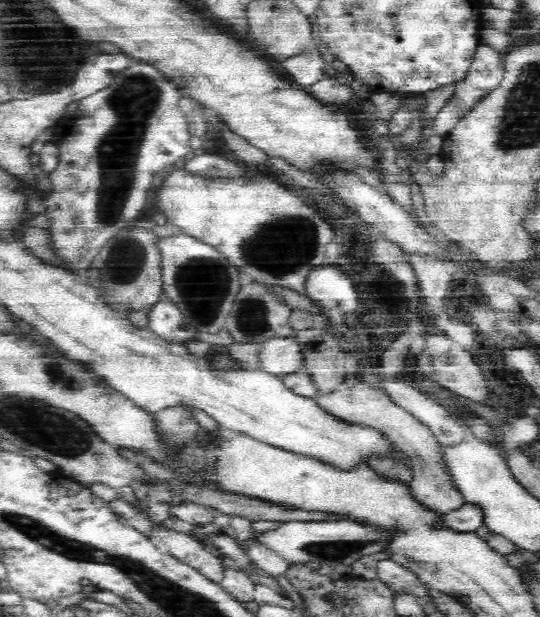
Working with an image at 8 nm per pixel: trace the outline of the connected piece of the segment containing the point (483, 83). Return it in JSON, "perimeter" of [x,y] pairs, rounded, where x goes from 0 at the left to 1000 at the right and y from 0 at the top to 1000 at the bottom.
{"perimeter":[[[891,68],[885,73],[885,84],[870,105],[869,115],[854,131],[843,135],[841,154],[833,157],[826,170],[811,180],[802,194],[802,212],[820,224],[826,224],[831,212],[863,186],[869,186],[885,170],[900,160],[904,151],[919,144],[933,126],[933,102],[930,102],[931,81],[907,78],[906,73]]]}

